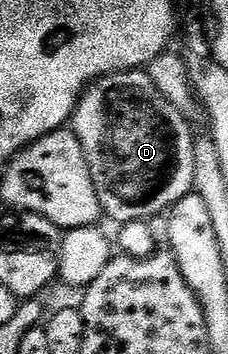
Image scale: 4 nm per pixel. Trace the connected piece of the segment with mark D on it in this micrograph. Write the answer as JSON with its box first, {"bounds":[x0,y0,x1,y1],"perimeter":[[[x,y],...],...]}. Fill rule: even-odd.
{"bounds":[73,68,196,224],"perimeter":[[[143,68],[105,74],[92,82],[80,96],[75,105],[73,129],[77,140],[81,140],[83,158],[89,164],[91,184],[99,197],[99,209],[115,224],[142,222],[156,214],[167,214],[177,200],[194,191],[196,135],[191,134],[191,126],[183,117],[184,111],[161,96],[157,84],[153,84]]]}

